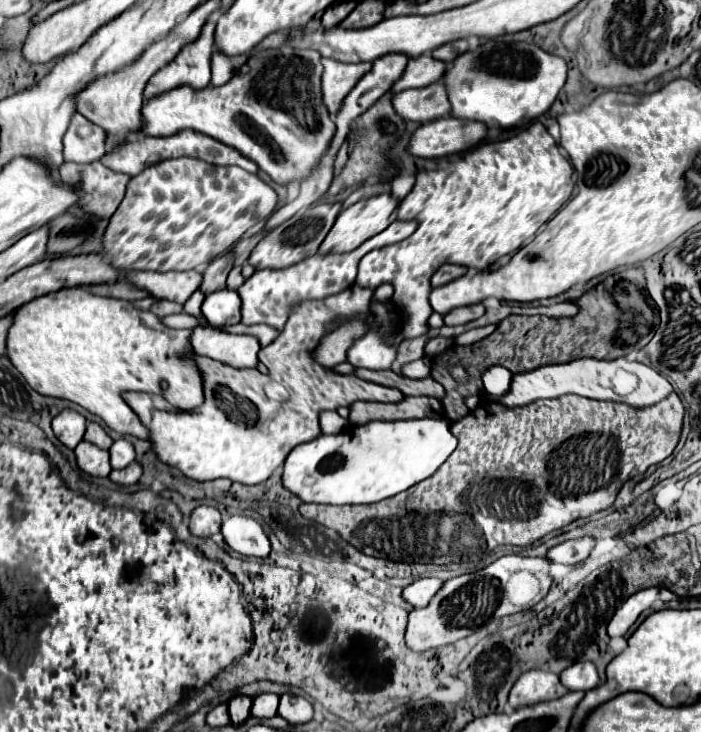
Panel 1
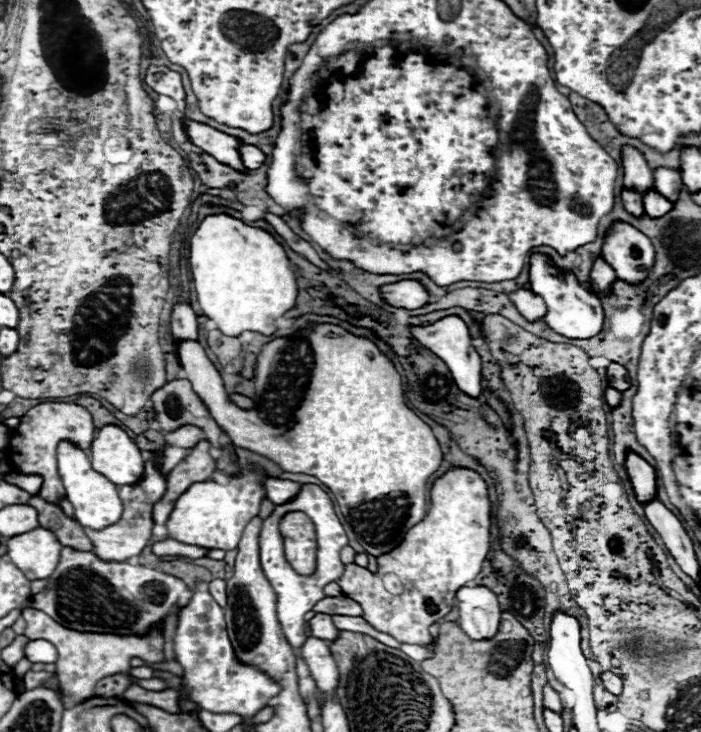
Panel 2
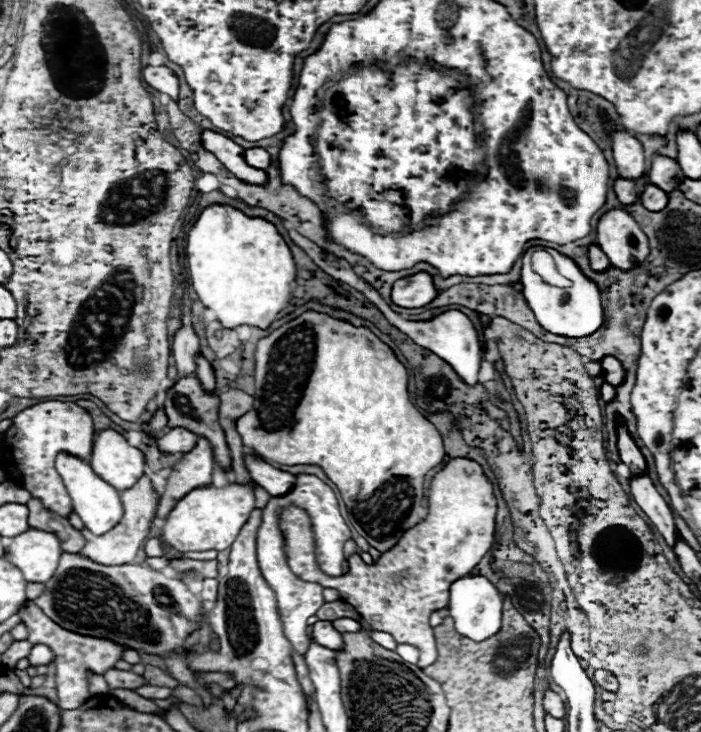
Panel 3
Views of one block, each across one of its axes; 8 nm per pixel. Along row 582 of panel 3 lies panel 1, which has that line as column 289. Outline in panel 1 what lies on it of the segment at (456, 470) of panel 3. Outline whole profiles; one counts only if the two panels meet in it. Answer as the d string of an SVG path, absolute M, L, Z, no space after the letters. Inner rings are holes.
M354 284L336 294L332 304L330 300L298 304L280 338L262 348L262 362L268 368L264 378L256 368L236 370L206 356L192 356L204 380L204 402L194 410L166 410L166 402L148 392L124 392L124 402L136 412L142 426L148 430L152 452L160 462L178 468L184 476L198 482L230 478L240 484L260 484L280 468L284 456L288 456L294 446L320 436L318 414L322 410L350 406L356 400L400 402L404 398L398 388L366 382L354 374L338 374L312 358L312 350L316 350L320 340L328 334L330 322L368 312L370 298L372 290ZM264 380L282 384L290 394L288 400L270 400L262 388Z

